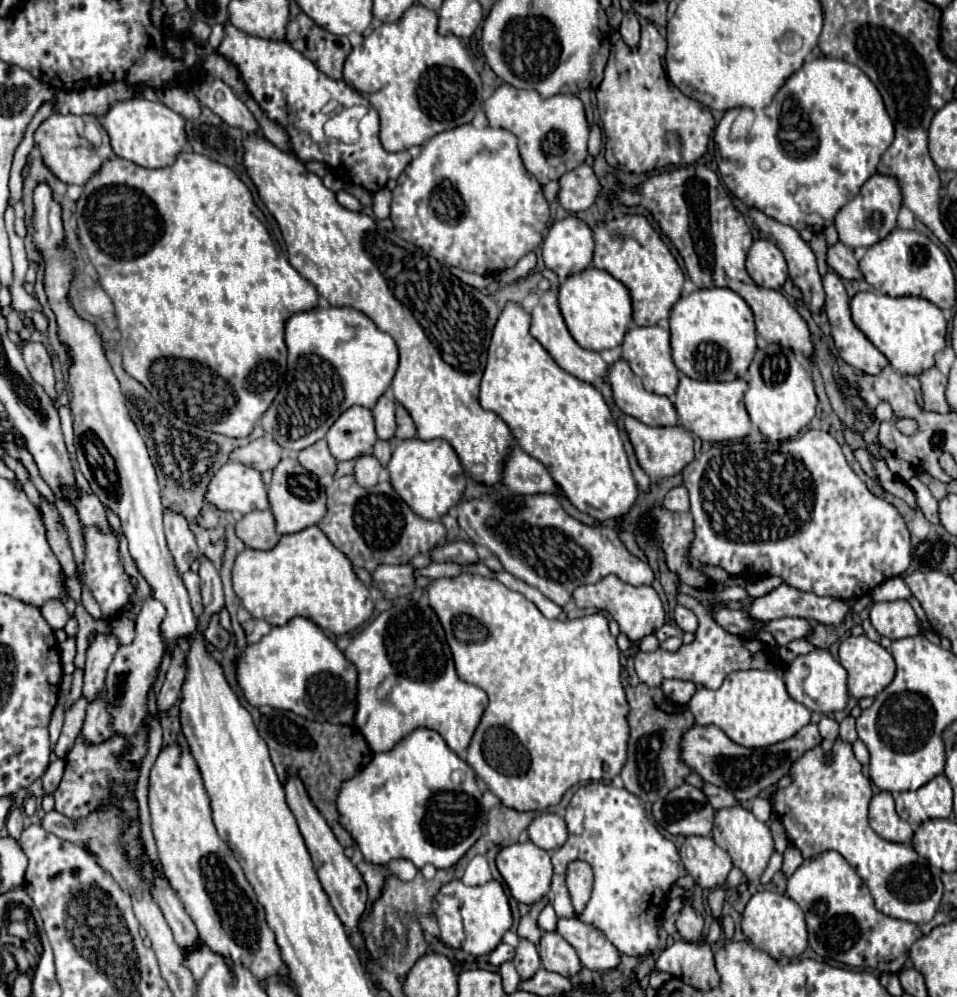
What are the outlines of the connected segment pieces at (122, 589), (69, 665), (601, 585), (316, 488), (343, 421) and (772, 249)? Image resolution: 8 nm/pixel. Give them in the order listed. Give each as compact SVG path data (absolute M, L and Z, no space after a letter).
M83 529L83 537L85 537L85 553L87 553L87 557L83 561L83 573L79 577L83 577L83 581L93 591L97 603L101 605L103 617L113 619L123 611L123 607L129 603L129 597L133 593L129 577L123 571L123 565L119 561L117 539L109 537L109 535L103 535L103 533L97 533L97 529Z
M75 635L73 637L67 637L67 641L63 641L59 645L59 653L61 653L61 663L63 663L63 669L65 671L75 671L73 667L73 659L75 659Z
M605 577L593 585L581 585L575 589L573 599L577 603L579 609L605 609L611 613L611 617L619 623L621 633L625 633L629 639L641 639L649 633L655 633L659 627L663 627L665 623L665 611L663 611L663 603L657 595L657 591L651 585L625 585L619 577Z
M285 457L275 469L273 469L273 481L269 485L269 501L271 501L271 511L277 521L277 533L279 535L289 535L303 531L311 525L317 525L327 507L325 507L325 487L319 483L317 475L309 473L305 467L301 467L299 461Z
M365 407L347 409L327 431L329 451L337 461L369 455L377 441L373 413Z
M757 239L747 253L747 273L751 279L767 289L781 289L787 281L787 263L777 245L769 239Z

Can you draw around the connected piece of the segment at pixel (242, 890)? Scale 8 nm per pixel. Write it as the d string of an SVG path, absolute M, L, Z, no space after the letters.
M165 745L159 751L149 775L149 811L163 871L193 917L205 945L215 953L225 953L229 961L245 965L259 981L261 977L269 977L269 973L277 973L277 969L285 973L273 931L265 921L265 911L233 851L217 835L209 797L205 797L201 773L197 773L197 763L189 749Z

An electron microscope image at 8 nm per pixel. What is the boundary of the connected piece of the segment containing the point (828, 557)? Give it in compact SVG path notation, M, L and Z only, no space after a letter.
M807 431L803 437L797 437L797 439L779 443L779 445L771 445L771 443L767 443L767 441L763 441L763 443L743 443L743 441L715 443L709 451L701 453L699 457L695 457L695 459L683 469L683 483L685 483L685 487L687 487L689 493L691 493L691 507L697 507L697 525L695 525L695 535L697 535L697 537L695 537L695 541L693 541L693 545L691 545L691 557L693 557L693 559L699 559L699 561L705 563L705 565L719 565L719 567L723 567L725 571L729 571L729 573L733 573L733 575L743 575L743 577L747 577L749 581L761 579L761 577L767 577L767 575L781 575L781 577L783 577L783 583L793 585L795 589L813 591L813 593L817 593L817 595L829 595L829 597L837 597L837 599L851 599L853 595L855 595L855 597L867 595L869 591L873 591L877 585L881 585L881 583L883 583L885 579L889 579L889 577L899 577L901 573L907 571L907 567L909 567L909 563L911 563L911 537L909 537L909 531L907 531L907 525L905 525L903 517L899 515L899 511L897 511L891 503L887 503L887 501L881 499L881 497L875 497L875 495L867 489L867 485L853 473L853 469L851 469L849 463L845 461L845 455L843 455L841 445L837 443L837 439L835 439L831 433L827 433L827 431Z

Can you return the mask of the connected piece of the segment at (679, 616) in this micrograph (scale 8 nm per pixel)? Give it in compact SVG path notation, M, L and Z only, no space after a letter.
M677 605L677 607L675 607L675 623L677 623L683 631L691 631L691 633L697 631L697 615L695 615L691 609L683 607L683 605Z

